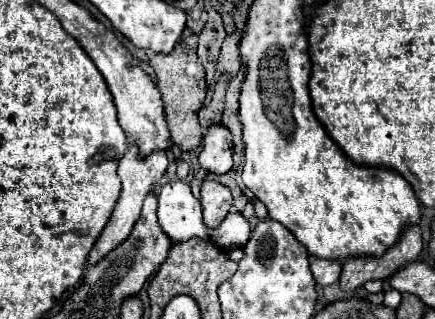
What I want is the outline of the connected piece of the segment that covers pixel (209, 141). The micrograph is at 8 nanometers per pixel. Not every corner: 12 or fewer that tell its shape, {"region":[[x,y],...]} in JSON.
{"region":[[213,124],[199,152],[207,172],[225,174],[233,166],[233,140]]}

